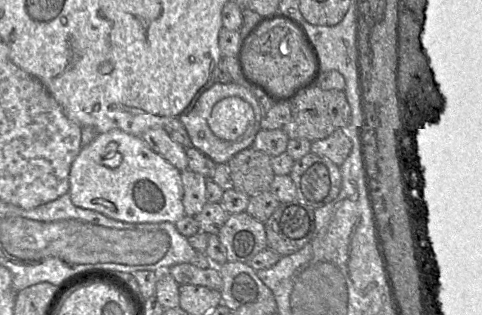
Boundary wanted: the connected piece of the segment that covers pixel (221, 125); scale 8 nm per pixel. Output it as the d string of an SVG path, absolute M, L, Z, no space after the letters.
M225 96L207 109L207 126L223 141L239 140L254 124L251 105L239 96Z

